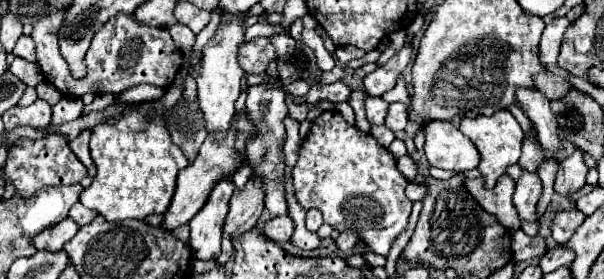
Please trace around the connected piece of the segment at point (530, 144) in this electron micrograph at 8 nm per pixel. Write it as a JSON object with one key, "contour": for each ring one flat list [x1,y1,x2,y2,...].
{"contour":[[526,138,524,140,524,148,522,148,522,158,520,158,520,168,522,170,528,170,528,172,536,172,538,164,544,162,544,156,542,156,542,150,540,146,536,144,534,138]]}

